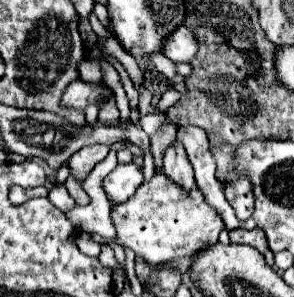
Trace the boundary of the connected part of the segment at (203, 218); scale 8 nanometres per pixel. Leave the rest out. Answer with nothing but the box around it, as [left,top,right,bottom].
[110,174,224,266]

